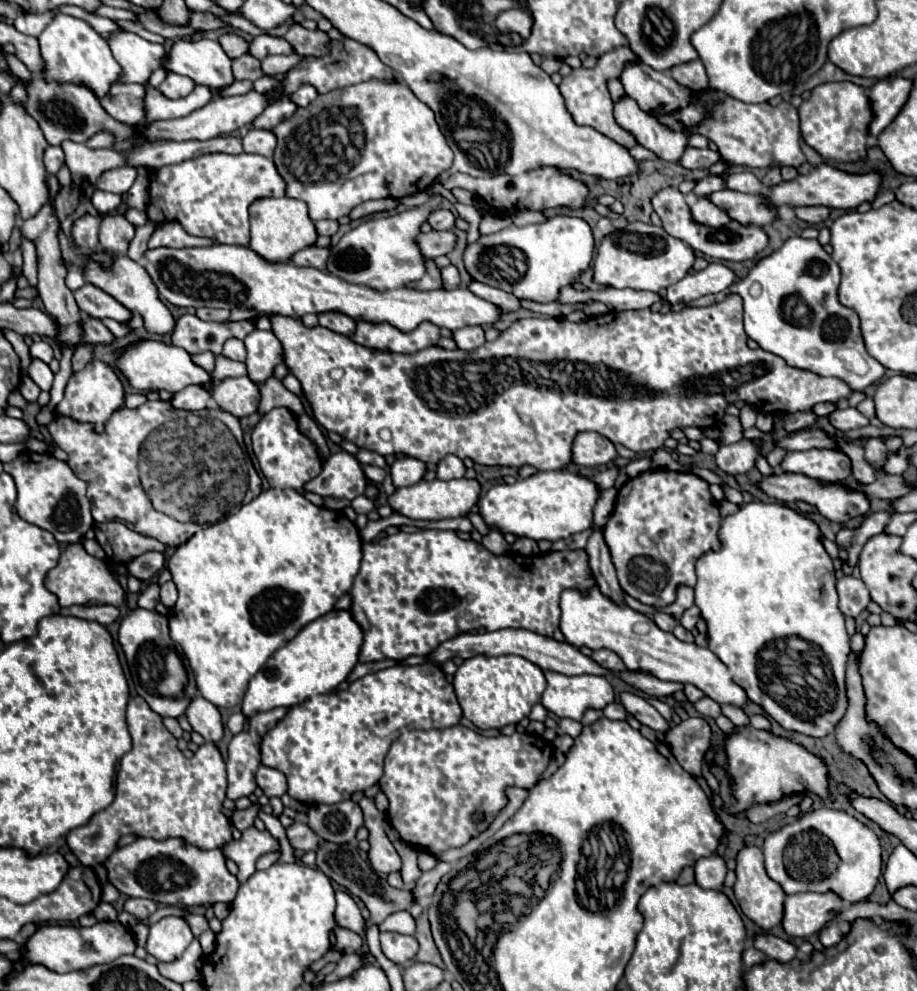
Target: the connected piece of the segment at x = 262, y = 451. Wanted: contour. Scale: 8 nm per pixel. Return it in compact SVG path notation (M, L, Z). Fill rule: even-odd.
M273 408L259 420L259 424L253 428L253 452L259 460L263 476L273 488L289 486L301 492L303 486L315 476L319 476L323 468L317 446L297 430L295 416L287 408Z

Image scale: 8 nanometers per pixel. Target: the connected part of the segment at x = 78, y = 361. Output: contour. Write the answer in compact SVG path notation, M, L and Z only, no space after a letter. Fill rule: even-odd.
M79 346L77 352L73 354L73 360L71 360L71 368L73 372L79 372L85 368L85 364L93 358L93 348L91 346Z

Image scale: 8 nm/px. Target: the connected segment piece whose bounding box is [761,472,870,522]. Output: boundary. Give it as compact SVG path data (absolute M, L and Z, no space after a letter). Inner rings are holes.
M773 474L769 478L763 478L761 482L763 492L767 492L773 498L779 498L783 502L807 502L811 506L815 506L825 518L833 520L833 522L849 522L849 518L857 518L857 516L865 516L870 511L870 501L865 492L861 490L851 490L845 484L823 484L819 480L813 480L809 476L803 474Z

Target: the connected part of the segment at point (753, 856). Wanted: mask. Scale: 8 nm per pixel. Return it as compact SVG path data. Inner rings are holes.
M745 846L743 850L739 850L737 854L737 882L733 886L737 904L741 908L741 912L751 918L759 928L773 928L777 924L781 924L783 918L783 902L785 902L785 892L781 890L779 884L775 884L763 866L763 850L757 846Z

